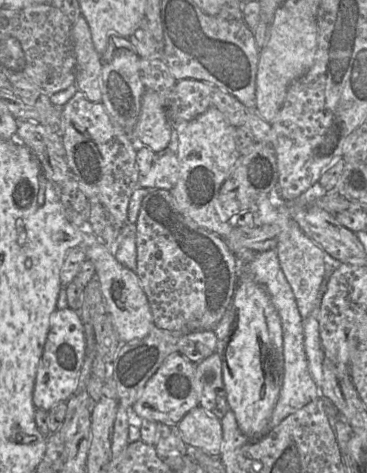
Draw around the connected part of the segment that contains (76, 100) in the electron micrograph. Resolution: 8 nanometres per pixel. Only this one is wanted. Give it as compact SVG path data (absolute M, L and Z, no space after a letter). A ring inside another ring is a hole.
M78 90L61 108L62 143L69 169L89 202L100 202L113 218L113 225L128 223L128 205L138 186L139 170L131 133L109 117L102 102L91 102Z

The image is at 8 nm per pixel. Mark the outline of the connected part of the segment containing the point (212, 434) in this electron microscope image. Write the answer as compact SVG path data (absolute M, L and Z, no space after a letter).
M200 405L189 411L177 424L187 446L200 448L219 457L223 430L221 420Z

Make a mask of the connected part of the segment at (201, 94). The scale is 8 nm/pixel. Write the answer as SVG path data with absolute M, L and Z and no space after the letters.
M195 79L178 80L165 99L166 116L169 124L174 129L181 123L195 119L212 107L218 109L233 127L246 126L251 130L255 141L270 144L273 148L273 130L271 124L260 116L257 109L243 105L233 95L213 84Z

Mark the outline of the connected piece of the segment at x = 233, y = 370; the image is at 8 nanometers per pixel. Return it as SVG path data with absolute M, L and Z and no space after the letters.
M241 273L231 302L234 320L228 335L218 342L223 382L230 409L242 433L259 440L269 431L284 373L283 333L279 315L267 292L249 275Z

